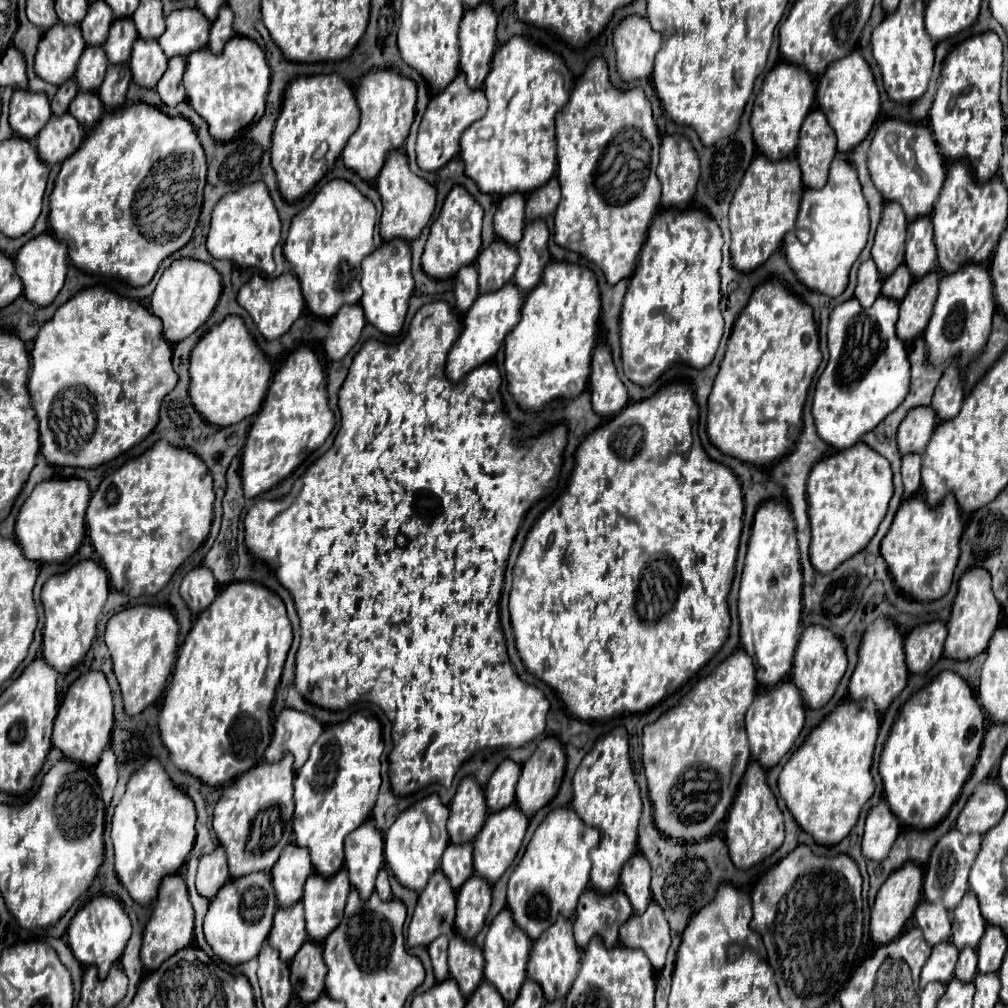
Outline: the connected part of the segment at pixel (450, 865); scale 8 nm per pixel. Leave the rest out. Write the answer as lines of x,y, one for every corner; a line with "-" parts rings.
448,844
442,856
440,870
446,874
450,886
454,892
460,890
460,886
474,874
472,868
472,844

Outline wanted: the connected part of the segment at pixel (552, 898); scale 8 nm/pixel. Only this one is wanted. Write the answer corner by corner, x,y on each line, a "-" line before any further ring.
570,808
552,810
536,828
520,864
508,882
508,908
518,928
532,940
538,940
562,914
572,918
580,894
588,888
590,876
590,850
598,846
600,832
580,824
580,818

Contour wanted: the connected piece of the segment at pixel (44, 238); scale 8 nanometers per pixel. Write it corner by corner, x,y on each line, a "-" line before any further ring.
40,234
20,248
20,252
14,258
14,264
16,264
16,274
22,280
24,296
28,302
36,306
48,306
54,302
54,298
64,286
64,278
68,272
68,252
66,250
68,248
64,248
64,244
60,244
52,234

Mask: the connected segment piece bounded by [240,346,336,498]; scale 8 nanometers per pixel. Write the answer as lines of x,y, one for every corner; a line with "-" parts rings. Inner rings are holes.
302,346
294,350
286,358
286,364
276,372
268,388
264,408
256,414
248,432
240,468
244,496
254,498
290,476
308,454
324,444
334,428
334,422
334,414
328,408
322,364
310,348

